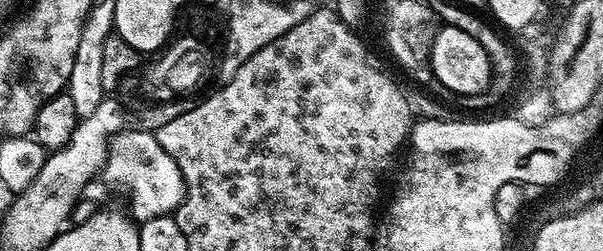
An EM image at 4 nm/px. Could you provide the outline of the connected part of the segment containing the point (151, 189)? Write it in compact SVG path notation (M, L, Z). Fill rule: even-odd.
M128 129L116 133L110 140L106 164L100 176L106 179L108 187L126 196L125 207L130 219L135 222L171 215L182 205L186 193L180 166L176 166L172 154L160 146L157 135L152 132Z

